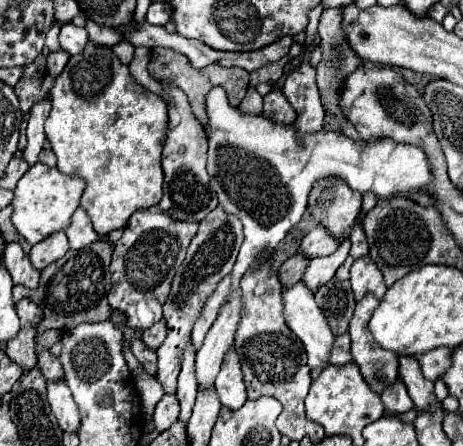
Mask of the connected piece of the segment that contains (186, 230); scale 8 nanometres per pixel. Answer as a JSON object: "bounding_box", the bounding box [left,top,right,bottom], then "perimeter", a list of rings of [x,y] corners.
{"bounding_box":[109,205,199,329],"perimeter":[[[157,205],[151,209],[135,211],[127,221],[123,237],[115,243],[111,261],[111,291],[109,305],[127,313],[129,327],[149,329],[163,319],[161,307],[171,291],[171,279],[185,259],[189,241],[193,239],[199,223],[175,221]]]}

